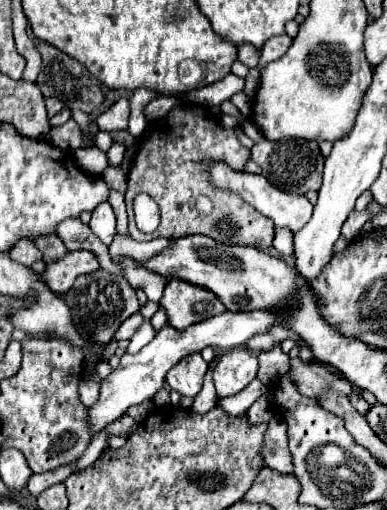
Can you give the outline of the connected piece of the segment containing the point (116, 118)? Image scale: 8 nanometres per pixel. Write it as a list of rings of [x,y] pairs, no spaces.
[[[119,98],[109,110],[99,114],[95,122],[97,122],[99,130],[113,132],[113,130],[127,128],[127,120],[129,120],[129,102],[127,102],[127,98]]]

